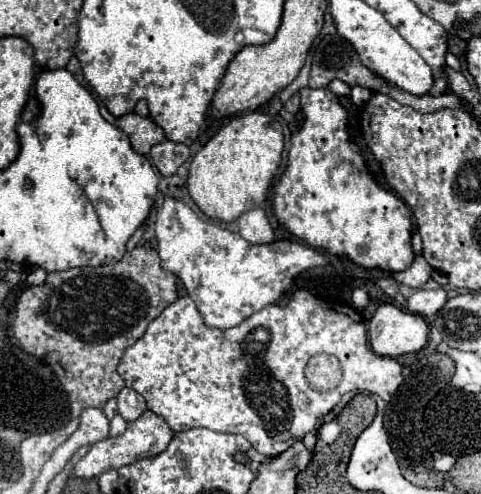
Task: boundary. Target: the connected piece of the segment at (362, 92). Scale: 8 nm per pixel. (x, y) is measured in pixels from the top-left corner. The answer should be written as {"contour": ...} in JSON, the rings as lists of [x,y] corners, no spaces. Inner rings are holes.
{"contour":[[[353,86],[351,88],[351,100],[355,106],[365,106],[369,96],[371,96],[371,90],[365,86]]]}

